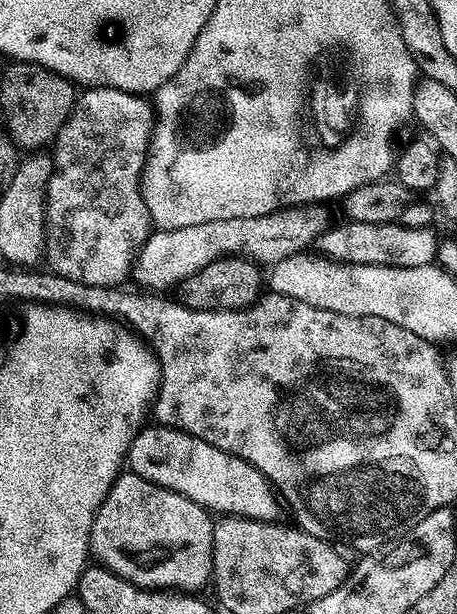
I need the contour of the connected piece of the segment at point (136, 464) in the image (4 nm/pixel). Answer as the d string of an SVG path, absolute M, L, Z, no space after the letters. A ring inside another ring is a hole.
M144 426L129 445L126 466L130 474L140 475L153 485L181 493L216 516L236 515L258 523L276 522L280 496L256 467L175 427Z

